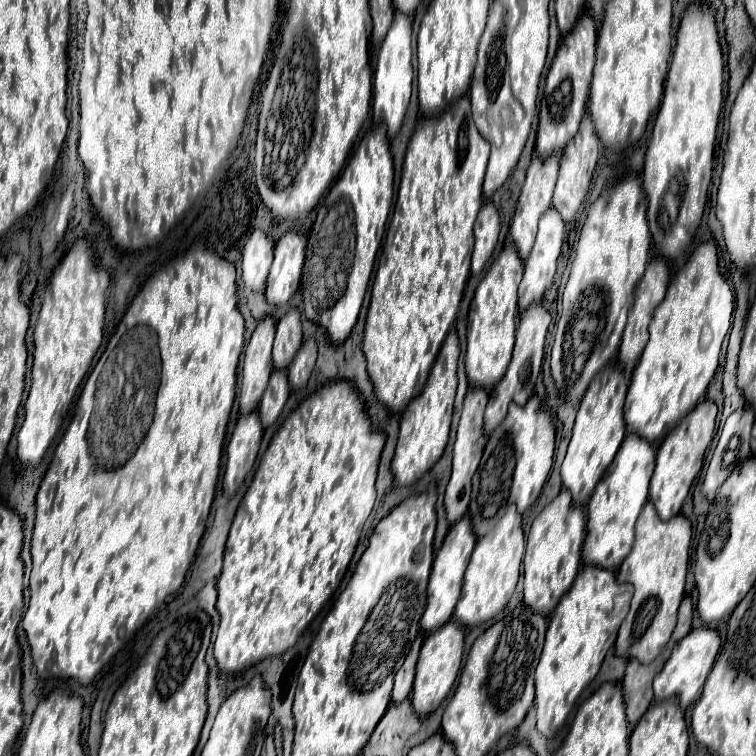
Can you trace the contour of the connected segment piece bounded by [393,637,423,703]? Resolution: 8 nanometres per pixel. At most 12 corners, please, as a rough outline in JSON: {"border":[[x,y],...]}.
{"border":[[423,637],[413,643],[403,667],[395,673],[393,701],[409,697]]}

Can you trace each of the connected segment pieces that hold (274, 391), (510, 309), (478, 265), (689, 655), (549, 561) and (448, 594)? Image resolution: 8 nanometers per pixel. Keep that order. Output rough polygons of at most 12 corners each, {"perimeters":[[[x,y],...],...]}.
{"perimeters":[[[271,373],[271,381],[259,405],[263,427],[281,415],[289,397],[287,373]],[[505,245],[479,283],[465,371],[491,391],[511,361],[523,261]],[[491,201],[475,221],[473,275],[491,259],[501,229]],[[693,629],[657,673],[655,701],[701,697],[721,649],[715,629]],[[561,489],[533,521],[525,605],[549,617],[581,567],[567,537],[571,493]],[[467,515],[433,561],[423,631],[443,627],[477,537]]]}

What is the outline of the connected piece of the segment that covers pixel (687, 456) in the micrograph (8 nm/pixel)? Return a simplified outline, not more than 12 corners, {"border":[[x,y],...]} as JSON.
{"border":[[699,403],[657,451],[651,501],[675,517],[703,467],[717,405]]}

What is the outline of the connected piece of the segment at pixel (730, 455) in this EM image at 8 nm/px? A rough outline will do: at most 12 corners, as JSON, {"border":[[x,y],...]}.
{"border":[[755,411],[727,417],[703,481],[709,501],[749,453]]}

